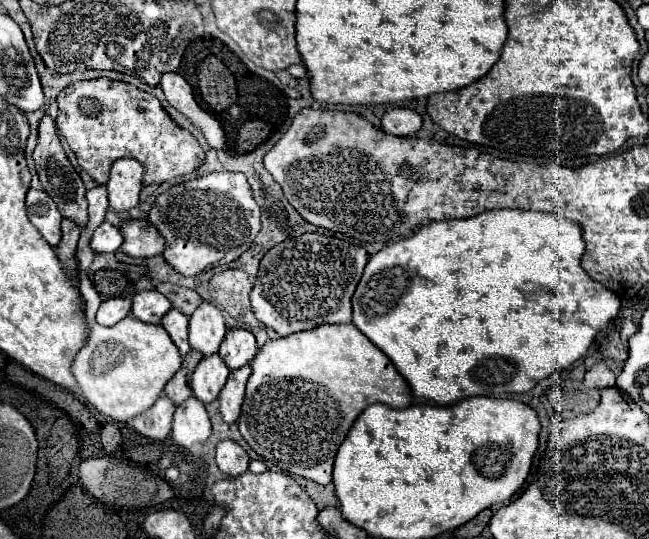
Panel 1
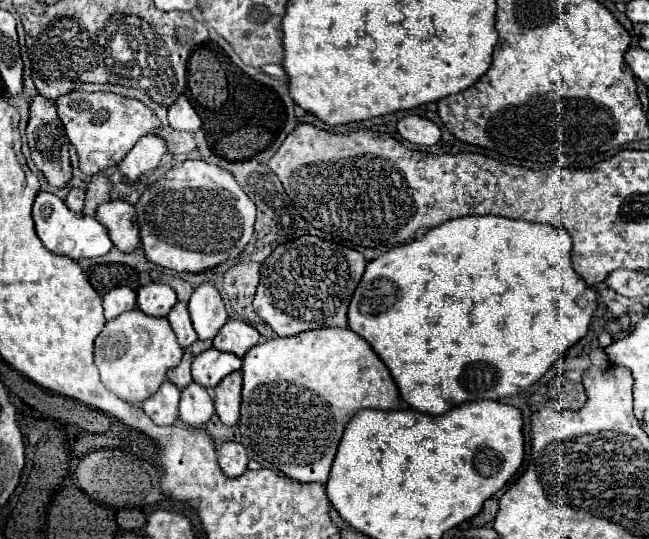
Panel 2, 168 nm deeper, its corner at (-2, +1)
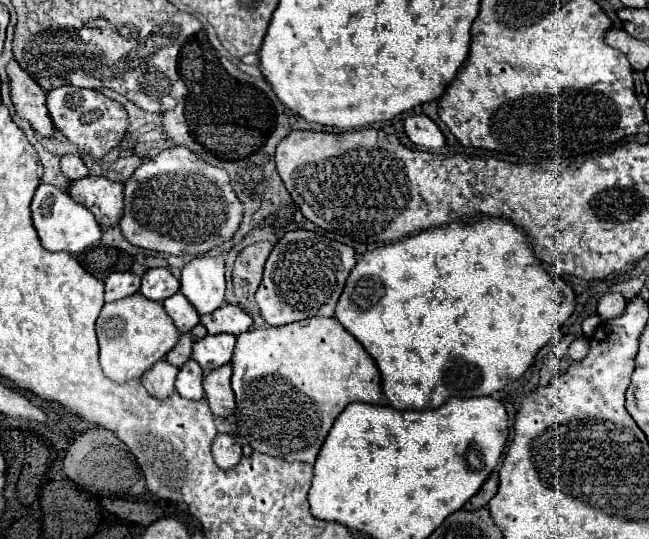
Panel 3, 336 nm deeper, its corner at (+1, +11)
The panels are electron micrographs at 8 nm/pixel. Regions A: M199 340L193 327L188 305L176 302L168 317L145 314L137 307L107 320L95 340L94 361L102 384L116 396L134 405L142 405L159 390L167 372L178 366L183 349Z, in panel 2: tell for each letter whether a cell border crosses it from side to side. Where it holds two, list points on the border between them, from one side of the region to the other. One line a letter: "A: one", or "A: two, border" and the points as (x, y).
A: two, border (167, 317), (177, 342), (183, 348)

